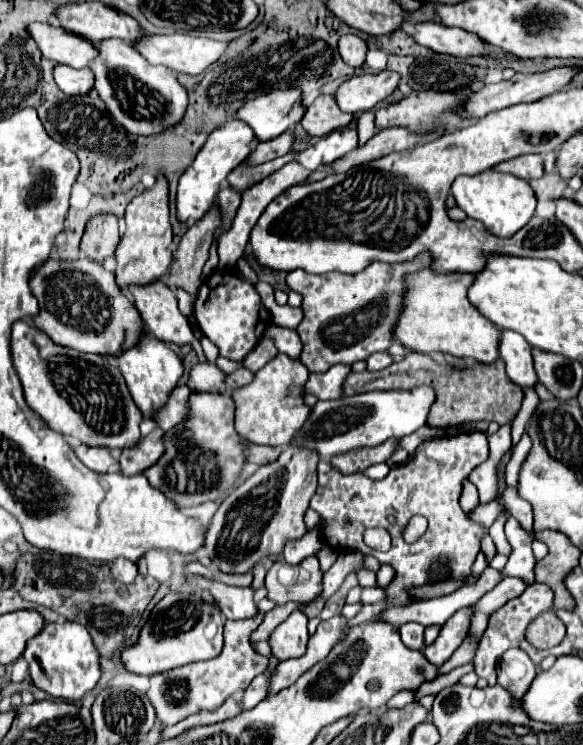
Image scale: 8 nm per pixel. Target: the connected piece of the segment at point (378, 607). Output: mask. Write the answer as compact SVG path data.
M364 604L362 612L360 612L354 620L350 620L348 624L350 624L350 626L356 626L356 624L362 624L362 622L366 622L366 620L374 620L386 606L388 606L388 604Z

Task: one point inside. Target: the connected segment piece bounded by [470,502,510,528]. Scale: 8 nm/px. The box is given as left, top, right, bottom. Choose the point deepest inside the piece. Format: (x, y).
(486, 514)

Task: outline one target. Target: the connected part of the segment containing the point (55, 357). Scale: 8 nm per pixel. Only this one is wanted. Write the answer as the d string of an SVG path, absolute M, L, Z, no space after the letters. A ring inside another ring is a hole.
M16 322L12 326L12 360L20 374L28 406L52 430L86 446L104 446L110 450L124 450L138 444L142 412L136 404L132 410L132 396L122 380L116 358L58 346L44 332L40 356L34 340L28 338L28 326Z

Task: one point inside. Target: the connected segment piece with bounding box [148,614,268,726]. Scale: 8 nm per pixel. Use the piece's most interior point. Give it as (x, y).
(178, 693)

